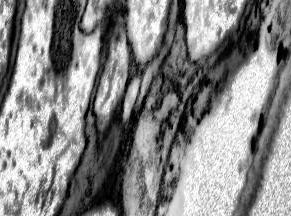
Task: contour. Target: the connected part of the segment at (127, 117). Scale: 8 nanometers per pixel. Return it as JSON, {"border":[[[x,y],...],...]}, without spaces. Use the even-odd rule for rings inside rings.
{"border":[[[135,74],[129,80],[129,86],[127,86],[127,92],[123,98],[123,106],[121,106],[121,122],[123,124],[131,124],[131,120],[133,120],[133,108],[135,108],[135,100],[139,94],[139,84],[141,84],[141,78],[139,78],[139,74]]]}

